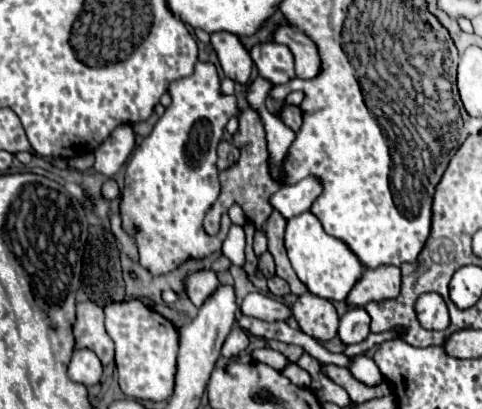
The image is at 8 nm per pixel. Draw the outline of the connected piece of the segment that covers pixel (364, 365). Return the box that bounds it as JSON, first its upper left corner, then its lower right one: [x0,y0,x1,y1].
[350,355,384,385]

